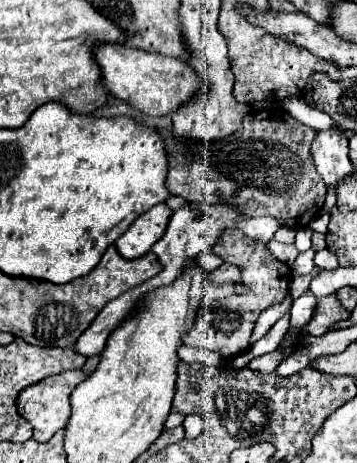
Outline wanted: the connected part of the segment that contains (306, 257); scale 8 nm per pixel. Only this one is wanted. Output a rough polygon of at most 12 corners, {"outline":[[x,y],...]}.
{"outline":[[313,249],[299,253],[293,273],[307,275],[315,267]]}

